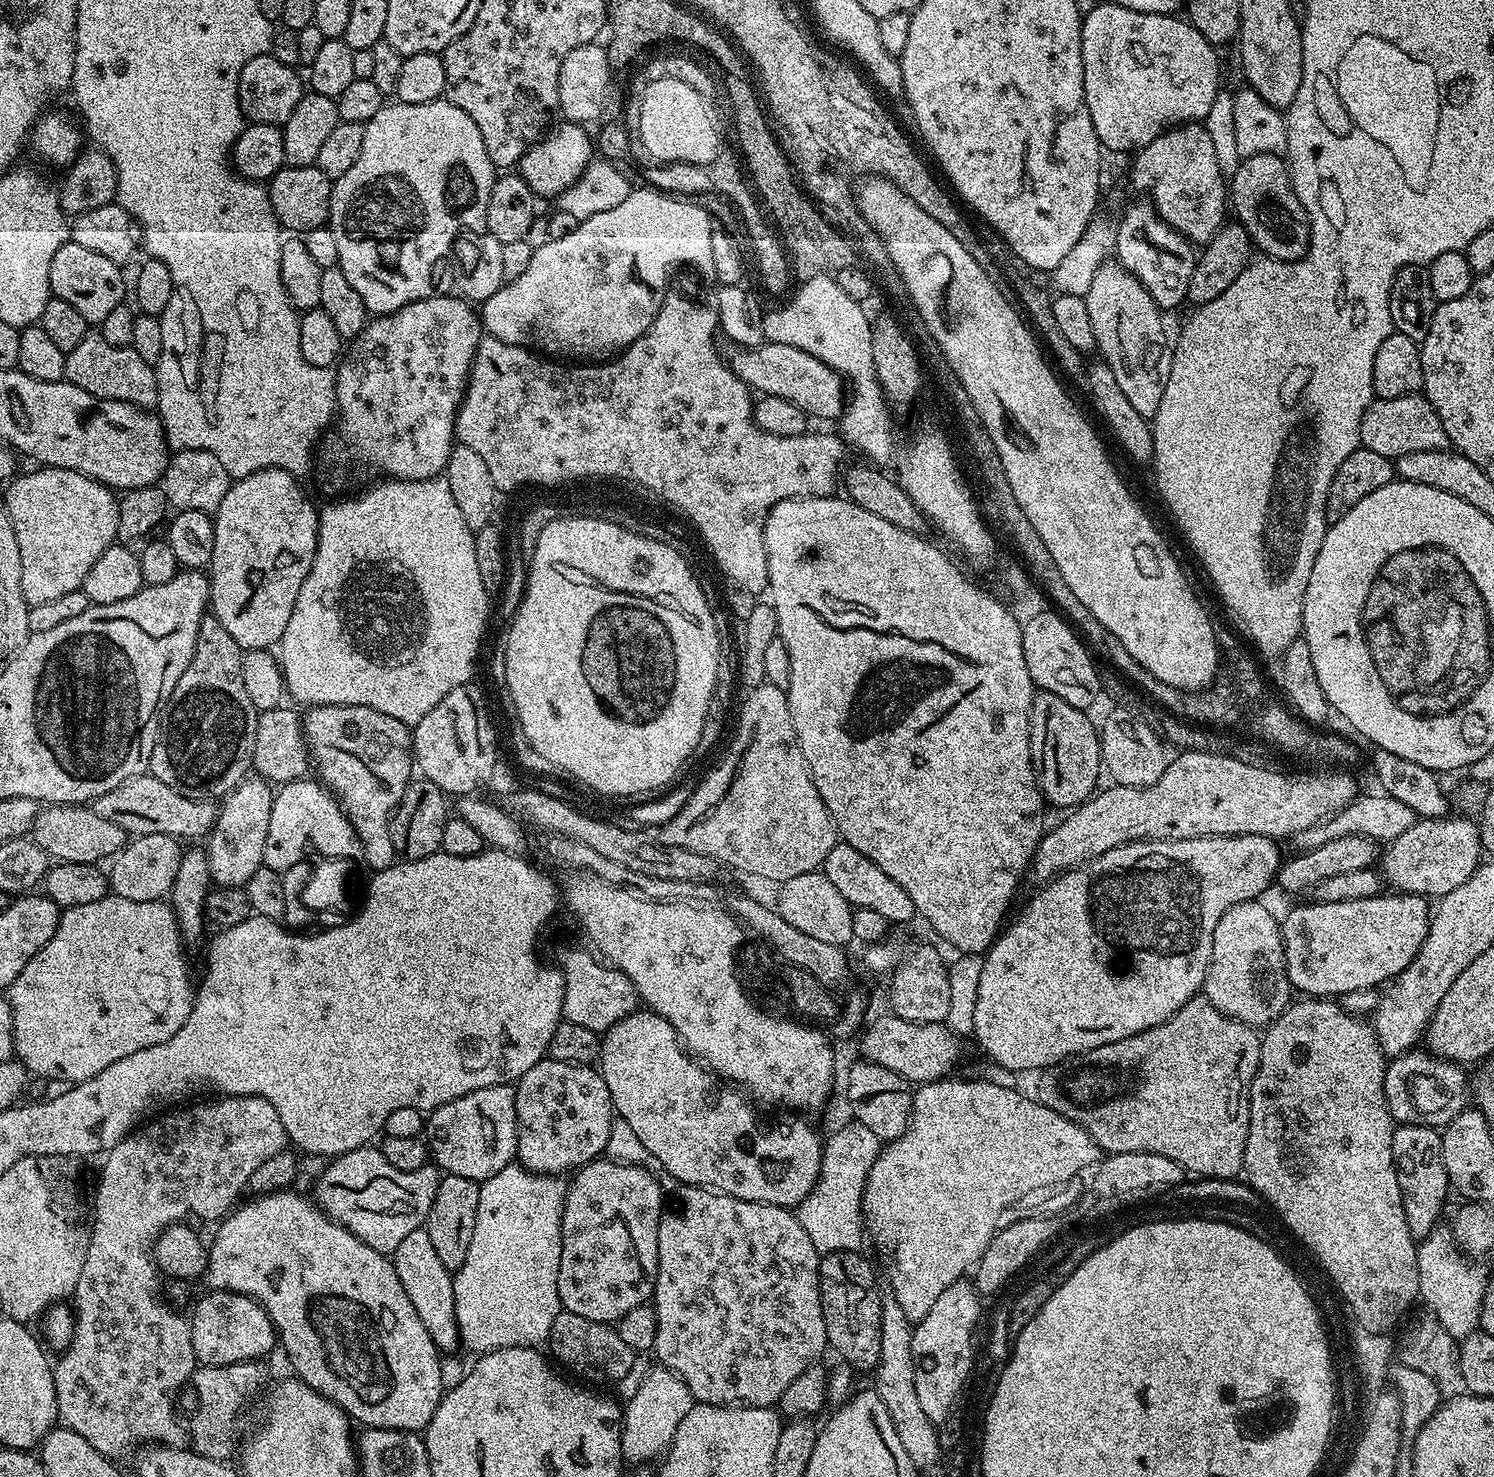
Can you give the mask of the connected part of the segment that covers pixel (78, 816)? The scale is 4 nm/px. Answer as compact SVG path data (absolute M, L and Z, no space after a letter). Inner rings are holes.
M49 804L41 807L32 824L30 836L53 861L65 864L99 865L104 862L100 860L107 861L115 857L126 843L122 826L114 826L114 822L98 818L98 814L94 814L91 807L79 804Z

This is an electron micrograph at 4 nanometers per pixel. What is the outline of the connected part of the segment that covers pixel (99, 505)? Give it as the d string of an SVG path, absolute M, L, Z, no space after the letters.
M40 466L35 470L17 475L2 496L18 542L22 594L29 606L83 589L90 566L117 543L120 509L117 493L107 484L65 468Z

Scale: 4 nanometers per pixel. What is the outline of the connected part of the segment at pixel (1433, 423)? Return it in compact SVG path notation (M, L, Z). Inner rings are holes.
M1413 394L1402 398L1373 399L1372 405L1362 414L1360 443L1395 462L1402 454L1412 454L1414 450L1445 450L1449 447L1448 435L1442 426L1442 418L1423 394Z

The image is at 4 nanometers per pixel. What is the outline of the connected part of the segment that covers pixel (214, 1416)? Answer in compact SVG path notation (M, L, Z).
M251 1361L227 1364L222 1367L199 1365L195 1371L192 1372L190 1384L192 1390L197 1394L198 1405L189 1417L189 1420L191 1420L190 1422L188 1421L186 1430L188 1433L189 1445L194 1452L202 1454L202 1456L206 1458L214 1458L215 1460L222 1461L227 1461L235 1455L238 1446L238 1440L236 1444L236 1426L238 1424L240 1412L243 1410L248 1400L255 1398L256 1391L258 1391L260 1387L262 1387L261 1389L265 1387L264 1372L259 1368L260 1366L259 1363Z

